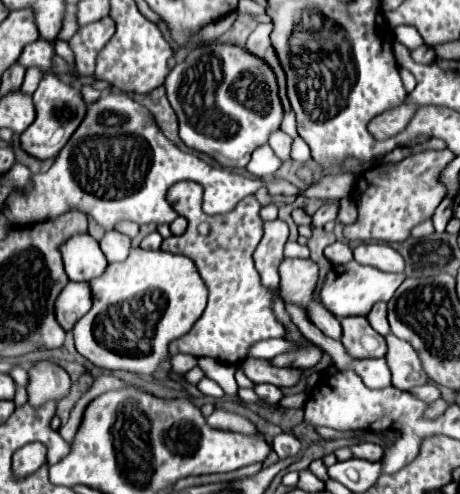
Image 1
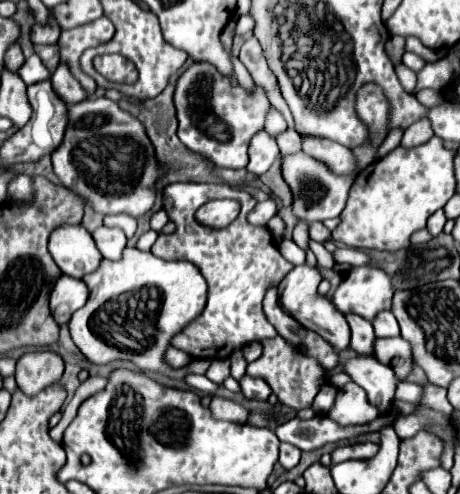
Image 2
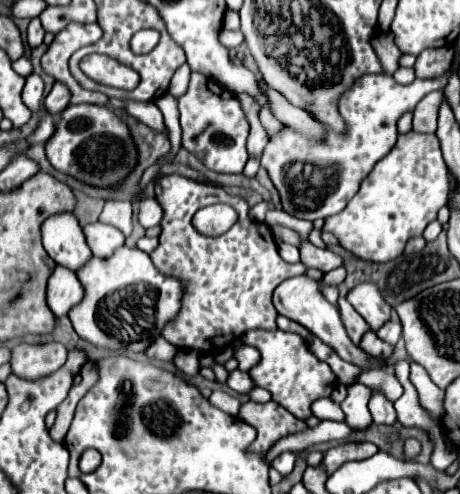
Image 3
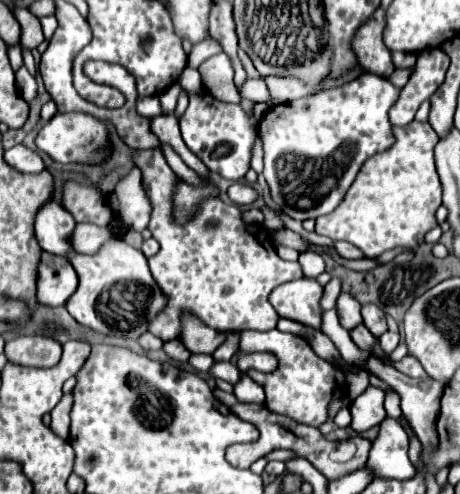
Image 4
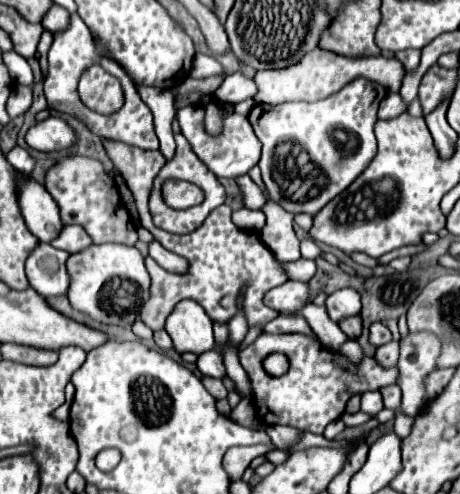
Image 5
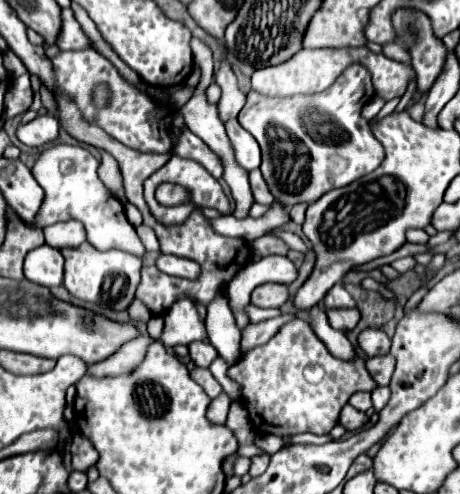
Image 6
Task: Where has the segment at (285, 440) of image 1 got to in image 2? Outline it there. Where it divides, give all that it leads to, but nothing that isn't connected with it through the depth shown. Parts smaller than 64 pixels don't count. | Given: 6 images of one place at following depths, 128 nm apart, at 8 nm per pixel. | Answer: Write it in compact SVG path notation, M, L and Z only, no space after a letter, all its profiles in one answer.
M280 444L280 464L286 468L286 470L290 470L290 468L294 468L296 464L298 464L298 460L300 460L300 448L296 448L296 446L292 446L292 444Z

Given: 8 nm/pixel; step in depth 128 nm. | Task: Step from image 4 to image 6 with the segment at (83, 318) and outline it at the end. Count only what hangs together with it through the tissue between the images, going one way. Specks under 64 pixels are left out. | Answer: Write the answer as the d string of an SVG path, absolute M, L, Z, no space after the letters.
M84 242L78 248L62 248L62 254L66 258L64 286L72 296L76 296L84 302L102 304L102 306L112 308L116 312L128 310L128 306L134 300L136 288L140 284L142 260L138 256L134 256L130 252L122 252L122 250L100 252L88 242Z

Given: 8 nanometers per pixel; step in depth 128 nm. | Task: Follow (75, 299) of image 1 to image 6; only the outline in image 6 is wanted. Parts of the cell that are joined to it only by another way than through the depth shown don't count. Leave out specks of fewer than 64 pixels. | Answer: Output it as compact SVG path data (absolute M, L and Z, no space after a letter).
M44 244L28 252L24 260L24 276L40 286L54 288L64 280L64 256L60 250Z

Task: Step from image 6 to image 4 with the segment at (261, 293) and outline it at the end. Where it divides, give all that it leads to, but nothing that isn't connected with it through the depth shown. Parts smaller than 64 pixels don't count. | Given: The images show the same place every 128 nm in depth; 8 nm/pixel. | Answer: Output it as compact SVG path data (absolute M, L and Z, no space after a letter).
M300 278L286 284L280 284L270 294L270 304L282 318L296 320L314 330L322 328L322 298L324 288L312 278Z

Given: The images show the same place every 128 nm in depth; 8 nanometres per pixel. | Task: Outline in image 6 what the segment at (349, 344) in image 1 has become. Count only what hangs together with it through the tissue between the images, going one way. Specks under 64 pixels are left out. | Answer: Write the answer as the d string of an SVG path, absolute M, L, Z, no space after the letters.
M336 284L336 286L332 288L332 292L328 292L328 296L324 298L324 306L326 306L328 310L336 310L336 308L354 308L356 302L354 302L354 298L352 298L340 284Z

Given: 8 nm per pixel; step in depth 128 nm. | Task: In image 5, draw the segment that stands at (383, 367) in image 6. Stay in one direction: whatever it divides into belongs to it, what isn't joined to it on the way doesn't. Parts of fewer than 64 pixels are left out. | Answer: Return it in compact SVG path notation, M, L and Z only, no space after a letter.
M390 340L388 344L378 346L374 358L376 358L382 366L386 366L386 368L396 366L396 362L398 362L398 342L396 342L396 340Z

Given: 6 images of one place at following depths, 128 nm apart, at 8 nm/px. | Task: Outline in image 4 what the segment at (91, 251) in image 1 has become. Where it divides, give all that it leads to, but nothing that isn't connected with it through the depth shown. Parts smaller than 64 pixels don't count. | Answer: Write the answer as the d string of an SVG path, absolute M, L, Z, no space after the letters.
M54 200L52 204L46 204L44 208L40 208L34 222L36 238L42 250L64 258L70 258L74 254L74 246L70 240L74 226L76 226L76 220L72 218L72 214Z

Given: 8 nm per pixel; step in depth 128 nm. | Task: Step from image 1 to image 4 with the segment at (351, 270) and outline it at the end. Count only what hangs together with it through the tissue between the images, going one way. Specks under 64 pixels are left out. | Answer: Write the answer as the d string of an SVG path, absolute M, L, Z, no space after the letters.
M362 304L362 318L364 318L364 326L374 336L382 336L388 330L388 326L386 326L386 314L376 304Z

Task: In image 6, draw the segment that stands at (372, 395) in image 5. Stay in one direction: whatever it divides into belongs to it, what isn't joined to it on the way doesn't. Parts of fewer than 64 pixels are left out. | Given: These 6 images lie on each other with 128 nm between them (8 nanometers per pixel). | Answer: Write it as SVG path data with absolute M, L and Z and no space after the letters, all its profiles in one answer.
M356 392L356 394L352 394L350 404L352 404L354 408L358 408L360 412L366 412L368 408L372 408L372 398L370 398L370 392Z

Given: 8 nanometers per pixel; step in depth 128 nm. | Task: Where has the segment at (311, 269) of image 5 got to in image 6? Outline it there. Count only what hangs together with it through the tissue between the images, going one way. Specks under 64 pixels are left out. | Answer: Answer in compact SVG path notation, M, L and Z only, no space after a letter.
M266 256L258 262L248 264L242 268L234 282L228 286L228 304L234 312L236 324L240 330L244 330L250 322L244 320L246 304L252 294L252 290L264 282L280 282L280 284L292 284L298 278L298 268L294 262L290 262L286 256Z

